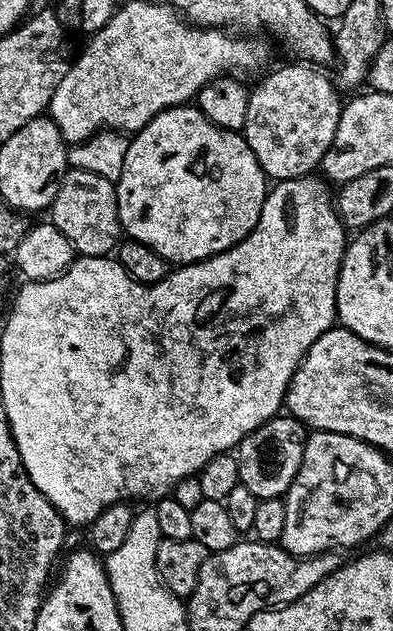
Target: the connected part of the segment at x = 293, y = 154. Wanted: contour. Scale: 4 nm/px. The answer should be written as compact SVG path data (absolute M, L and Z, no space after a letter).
M294 63L298 65L286 65L283 69L278 69L275 73L270 73L258 86L250 89L250 102L248 103L248 119L246 120L246 128L244 136L248 147L252 151L252 155L256 155L256 163L260 163L260 167L266 173L267 178L273 179L275 182L287 181L288 179L296 179L313 174L315 170L322 164L322 157L330 150L332 139L336 135L336 127L340 123L340 115L342 114L343 102L338 101L340 96L339 90L336 88L335 82L330 81L322 74L323 70L318 67L311 67L306 63Z

